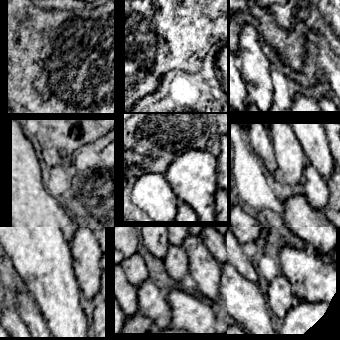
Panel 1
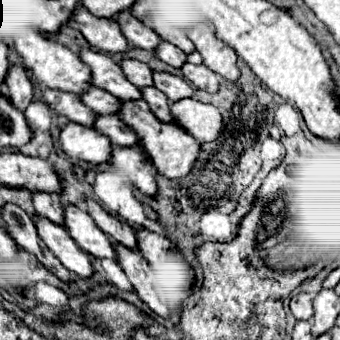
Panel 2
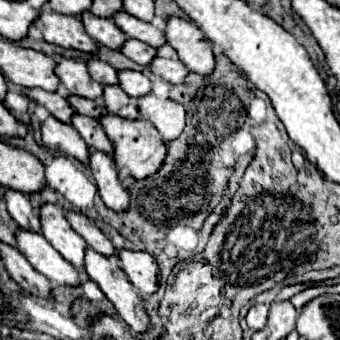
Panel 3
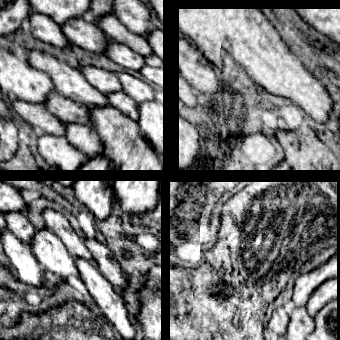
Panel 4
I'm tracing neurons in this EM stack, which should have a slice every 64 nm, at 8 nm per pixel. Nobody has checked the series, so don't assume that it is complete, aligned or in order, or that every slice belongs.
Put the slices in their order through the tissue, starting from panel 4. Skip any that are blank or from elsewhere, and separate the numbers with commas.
4, 2, 1, 3

